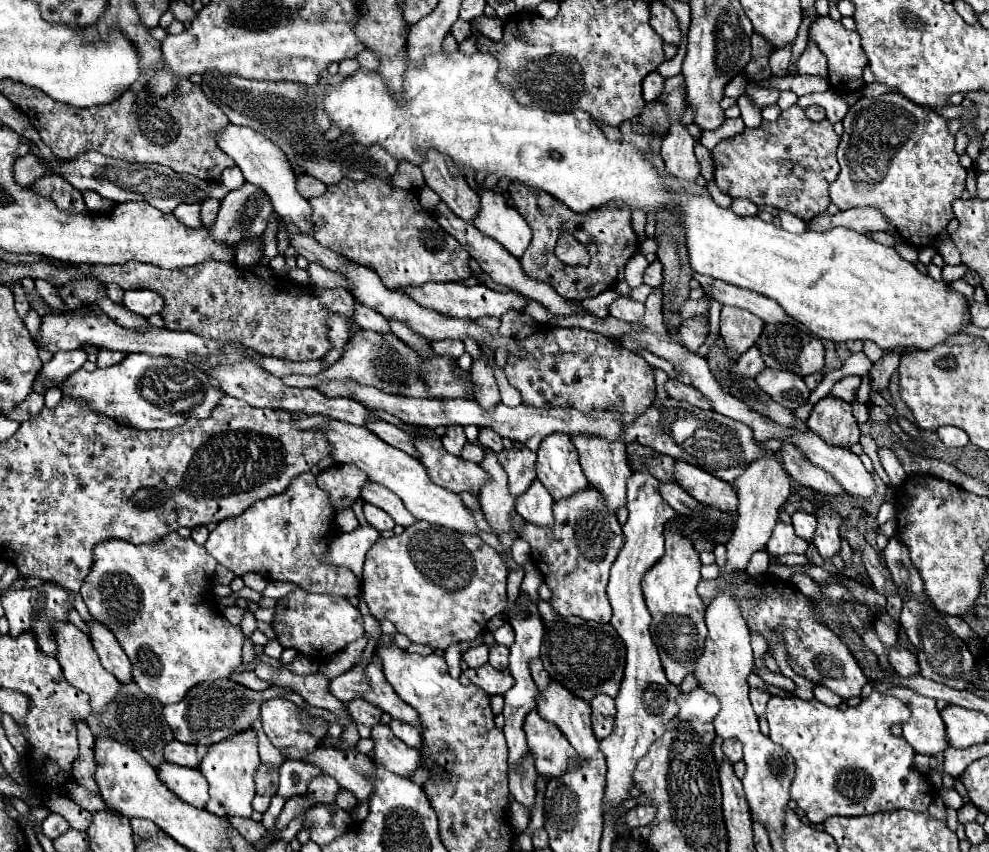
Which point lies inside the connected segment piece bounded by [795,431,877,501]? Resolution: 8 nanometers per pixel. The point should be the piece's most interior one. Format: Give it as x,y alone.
844,464

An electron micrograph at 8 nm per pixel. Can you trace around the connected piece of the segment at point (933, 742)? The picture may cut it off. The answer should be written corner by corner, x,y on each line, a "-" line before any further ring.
873,685
877,691
895,695
901,701
907,701
907,705
913,711
911,723
905,723
901,727
901,735
907,739
907,743
913,747
915,753
921,755
939,755
945,753
951,745
945,735
945,723
939,715
939,709
935,705
935,699
921,697
911,693
909,689
887,689

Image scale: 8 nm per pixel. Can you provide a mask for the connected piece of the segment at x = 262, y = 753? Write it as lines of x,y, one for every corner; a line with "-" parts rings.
261,716
255,720
253,728
258,737
258,752
261,762
271,763
272,765
275,765
275,767
279,768
284,762
284,759
280,751
272,745
264,733

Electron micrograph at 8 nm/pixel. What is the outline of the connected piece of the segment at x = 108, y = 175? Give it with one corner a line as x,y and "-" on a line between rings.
89,151
83,155
77,155
73,161
67,161
61,169
61,175
79,191
93,189
101,197
111,199
115,203
125,201
145,201
153,207
157,207
163,213
173,213
173,209
181,203
199,203
205,201
209,195
211,183
205,179
199,179
189,173
177,173
171,167
157,165
157,163
127,163
121,159
105,157
101,153

